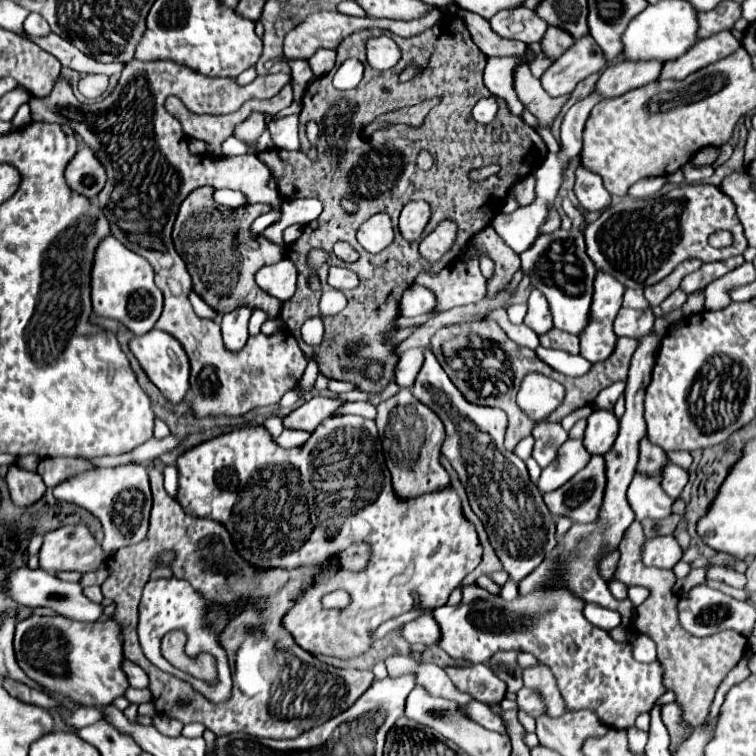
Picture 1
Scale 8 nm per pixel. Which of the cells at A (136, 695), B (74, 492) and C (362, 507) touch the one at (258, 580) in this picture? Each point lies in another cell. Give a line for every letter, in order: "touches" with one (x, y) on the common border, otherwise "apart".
A: touches (150, 693)
B: touches (149, 516)
C: touches (235, 544)

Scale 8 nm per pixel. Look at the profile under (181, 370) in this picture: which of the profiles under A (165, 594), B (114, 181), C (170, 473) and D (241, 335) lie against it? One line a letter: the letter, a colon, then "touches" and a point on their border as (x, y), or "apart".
A: apart
B: touches (182, 348)
C: apart
D: apart

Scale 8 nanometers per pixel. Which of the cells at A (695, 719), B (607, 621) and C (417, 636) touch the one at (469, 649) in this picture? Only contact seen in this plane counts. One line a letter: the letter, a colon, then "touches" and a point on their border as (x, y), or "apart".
A: touches (663, 673)
B: touches (592, 622)
C: touches (438, 628)

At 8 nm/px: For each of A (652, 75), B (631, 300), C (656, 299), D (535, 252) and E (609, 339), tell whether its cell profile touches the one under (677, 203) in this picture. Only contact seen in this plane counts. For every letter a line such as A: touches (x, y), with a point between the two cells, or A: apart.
A: apart
B: touches (634, 288)
C: touches (672, 271)
D: touches (587, 254)
E: touches (613, 276)

